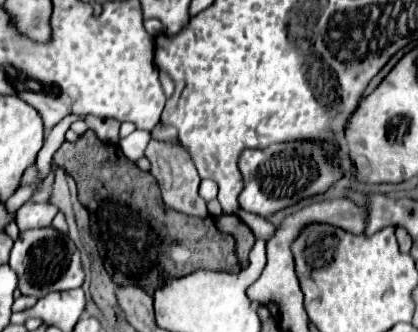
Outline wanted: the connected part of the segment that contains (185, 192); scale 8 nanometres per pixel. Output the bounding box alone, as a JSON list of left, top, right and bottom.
[145,140,199,216]

